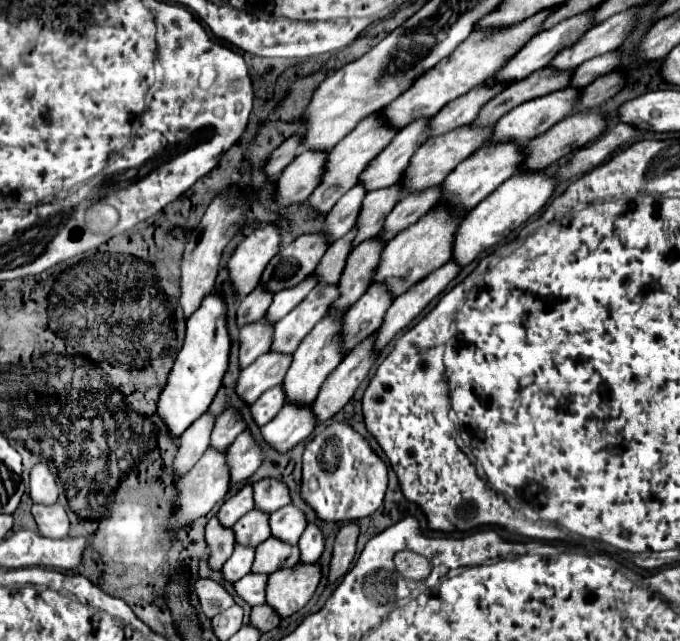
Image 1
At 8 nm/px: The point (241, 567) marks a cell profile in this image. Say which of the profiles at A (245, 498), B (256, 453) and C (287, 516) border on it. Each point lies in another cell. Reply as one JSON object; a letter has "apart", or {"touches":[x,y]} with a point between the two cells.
{"A":"apart","B":"apart","C":"apart"}

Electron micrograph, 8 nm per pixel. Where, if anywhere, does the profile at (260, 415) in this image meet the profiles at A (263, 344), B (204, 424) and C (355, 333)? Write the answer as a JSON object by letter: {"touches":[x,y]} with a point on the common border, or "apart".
{"A":"apart","B":"apart","C":"apart"}

